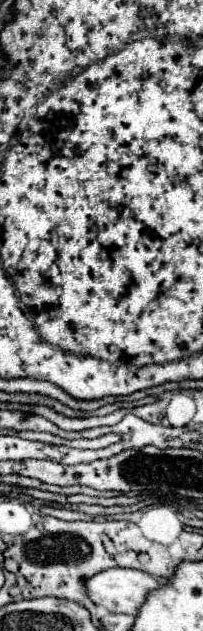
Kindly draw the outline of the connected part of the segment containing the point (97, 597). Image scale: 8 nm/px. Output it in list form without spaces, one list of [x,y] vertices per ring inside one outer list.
[[[104,569],[84,581],[86,593],[94,605],[112,613],[134,615],[146,599],[146,591],[160,587],[162,581],[154,575],[134,569]]]

